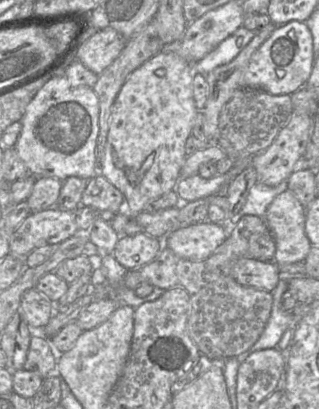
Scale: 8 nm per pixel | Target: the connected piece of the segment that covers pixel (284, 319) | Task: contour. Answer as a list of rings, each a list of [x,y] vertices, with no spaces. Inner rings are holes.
[[[282,276],[276,288],[272,291],[273,304],[267,324],[255,344],[236,358],[242,363],[250,354],[258,350],[277,348],[284,332],[291,325],[291,312],[282,308],[282,295],[288,289],[288,277]]]

